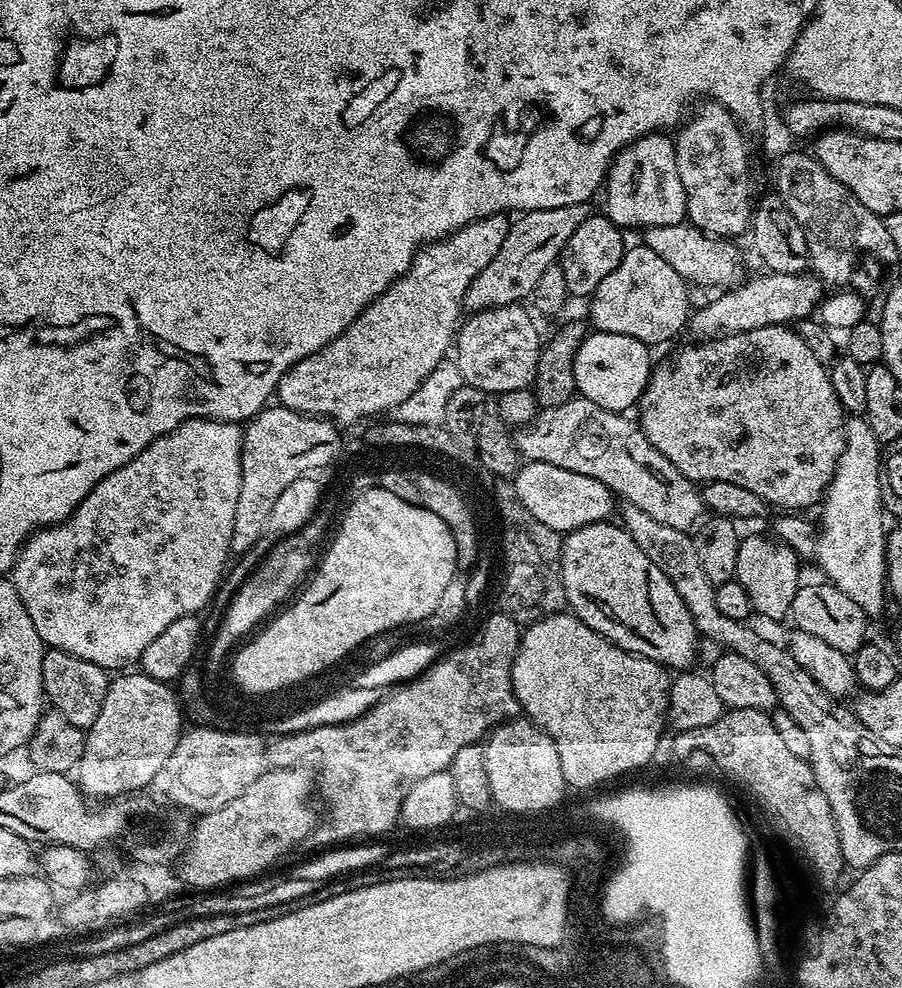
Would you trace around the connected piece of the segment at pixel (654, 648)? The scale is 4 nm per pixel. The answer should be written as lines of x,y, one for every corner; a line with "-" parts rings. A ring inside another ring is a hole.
612,523
587,524
563,537
560,577
567,607
622,651
653,660
668,670
691,669
698,660
698,633
686,602
670,578
638,550
638,542
628,531

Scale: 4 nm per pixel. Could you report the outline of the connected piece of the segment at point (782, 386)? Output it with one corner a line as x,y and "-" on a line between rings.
782,324
762,326
749,332
729,332
726,336
692,343
696,344
688,344
677,350
676,360
669,364
657,363
653,367
652,376
648,379
648,385
640,396
638,405
638,423
646,438
687,480
734,482
734,486
746,486
746,490
758,494
758,498
762,498
765,505
777,504
780,508
792,508
788,510
804,510
800,508
808,508
811,504
819,505
828,483
834,478
838,458
844,449
846,411
831,384
829,369
826,364
824,368
823,362
816,357
817,349
806,346
806,342
795,330

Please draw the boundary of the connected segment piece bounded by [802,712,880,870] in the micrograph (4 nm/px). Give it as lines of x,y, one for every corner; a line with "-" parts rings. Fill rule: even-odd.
824,712
824,716
816,716
816,720
812,720
812,724
804,724
804,727
802,727
808,728
808,732
812,732
812,736
806,736
806,739
810,741
810,754
807,761
812,765
812,773
822,790
822,794
826,794
826,802
830,802
830,810
838,830
838,842
844,855
845,865
849,869
863,870
880,857
878,838
874,838
872,834
862,830
862,826
854,818
854,810
852,810
852,792
854,792
852,778
848,776
846,770
838,768
834,764
832,756
828,754
828,720
830,720
830,716
828,716
828,712
-
816,728
820,728
820,732
816,732

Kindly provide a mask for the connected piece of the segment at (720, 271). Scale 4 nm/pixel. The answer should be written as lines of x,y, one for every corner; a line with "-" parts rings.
687,222
674,226
646,228
643,229
642,236
643,247
654,250
658,258
670,262
670,266
674,266
674,270
678,270
680,277
689,285
701,284
704,288
728,290
745,279
744,260
740,257
739,250
732,245
735,243
710,236
707,232
701,232
699,228
693,228

